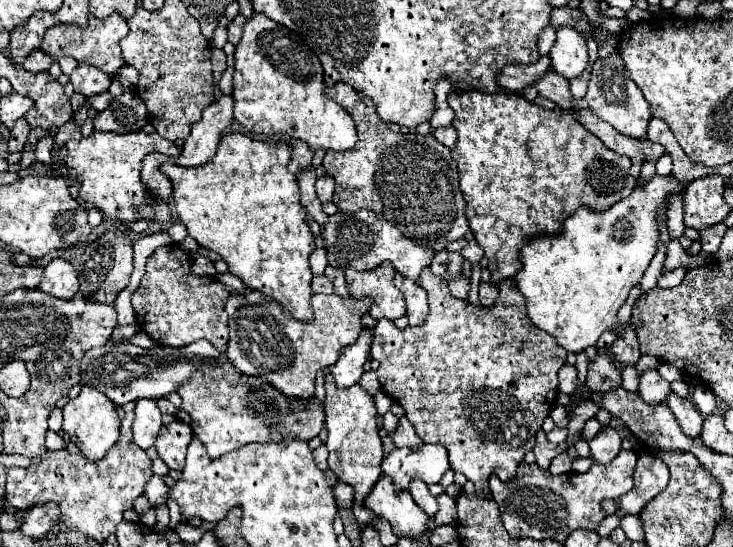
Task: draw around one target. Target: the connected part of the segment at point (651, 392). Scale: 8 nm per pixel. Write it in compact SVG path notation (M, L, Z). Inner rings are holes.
M646 370L640 376L638 394L642 396L642 400L646 404L662 404L662 402L666 402L668 394L670 394L670 382L666 382L658 374L658 370Z

